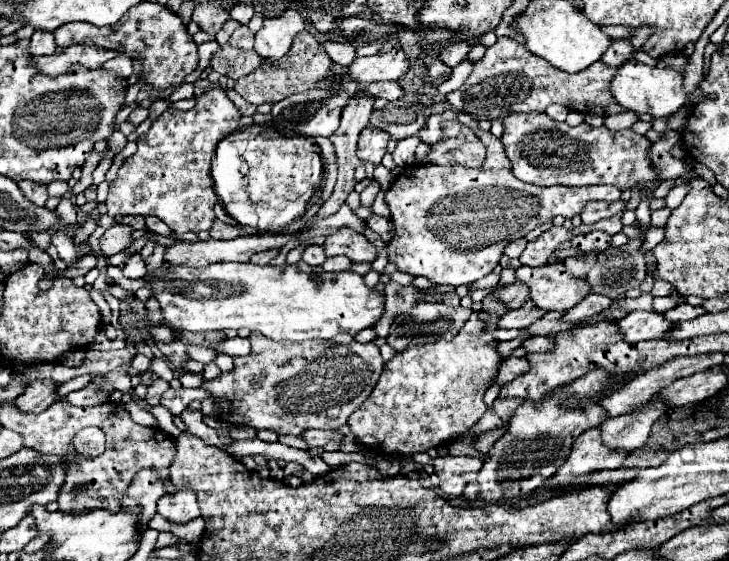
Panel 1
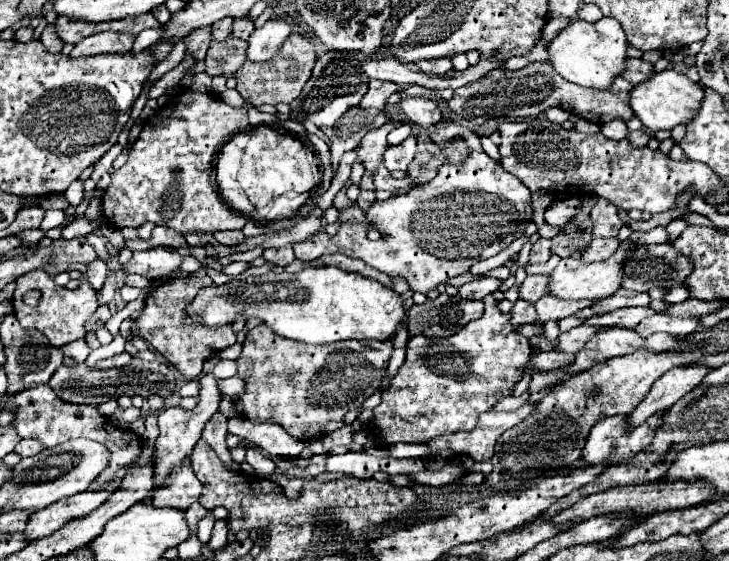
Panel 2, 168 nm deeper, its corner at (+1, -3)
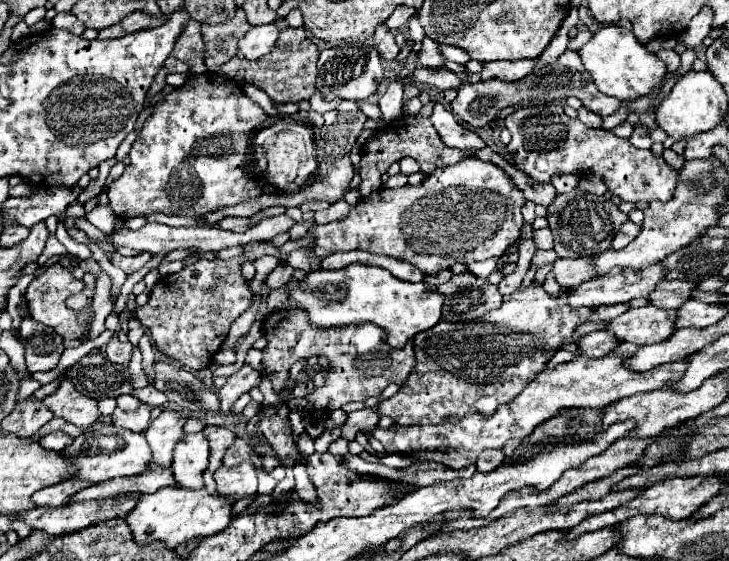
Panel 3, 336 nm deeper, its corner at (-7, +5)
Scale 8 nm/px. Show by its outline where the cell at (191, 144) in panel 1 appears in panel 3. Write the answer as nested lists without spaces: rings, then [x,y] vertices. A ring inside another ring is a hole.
[[[214,72],[188,76],[188,80],[180,88],[172,90],[162,102],[158,102],[152,114],[146,118],[138,140],[132,144],[130,164],[126,166],[124,174],[106,190],[108,206],[122,220],[148,216],[152,212],[196,218],[224,206],[258,198],[264,190],[264,184],[256,180],[256,174],[252,172],[254,162],[250,162],[250,142],[254,130],[262,130],[266,120],[266,112],[232,80]]]

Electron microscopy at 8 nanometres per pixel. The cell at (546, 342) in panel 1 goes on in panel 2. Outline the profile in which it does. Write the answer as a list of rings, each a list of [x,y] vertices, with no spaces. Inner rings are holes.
[[[576,326],[568,332],[562,332],[558,336],[558,342],[554,344],[554,350],[564,352],[564,354],[576,354],[590,338],[590,334],[594,334],[598,328],[592,326]]]

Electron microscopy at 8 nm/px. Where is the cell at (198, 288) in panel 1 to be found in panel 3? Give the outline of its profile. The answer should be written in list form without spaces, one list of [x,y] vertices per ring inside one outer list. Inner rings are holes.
[[[350,264],[342,270],[316,270],[304,280],[290,280],[290,298],[302,304],[310,322],[318,328],[348,326],[348,324],[378,324],[388,334],[388,344],[394,348],[406,346],[410,338],[440,322],[444,298],[426,282],[404,282],[394,278],[388,270],[364,264]]]

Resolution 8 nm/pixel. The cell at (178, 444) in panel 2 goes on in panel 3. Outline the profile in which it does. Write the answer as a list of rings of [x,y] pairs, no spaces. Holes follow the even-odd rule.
[[[244,364],[236,374],[232,374],[228,378],[228,382],[218,390],[218,398],[220,398],[220,412],[228,414],[232,404],[248,390],[260,386],[262,376],[266,374],[266,370],[254,370],[252,366]]]

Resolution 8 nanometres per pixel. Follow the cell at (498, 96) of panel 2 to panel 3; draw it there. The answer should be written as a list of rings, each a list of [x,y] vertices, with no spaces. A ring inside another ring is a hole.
[[[686,49],[681,54],[682,65],[678,69],[678,72],[674,74],[668,73],[664,79],[663,85],[656,88],[652,94],[646,96],[646,98],[640,98],[636,102],[620,102],[618,98],[610,98],[606,94],[602,94],[596,84],[592,82],[590,78],[590,72],[586,72],[586,68],[582,66],[582,60],[578,58],[578,52],[574,50],[566,50],[554,64],[550,66],[544,66],[540,72],[536,74],[528,74],[526,78],[522,80],[516,80],[516,82],[504,82],[504,80],[486,80],[486,82],[476,82],[476,84],[462,84],[458,88],[458,96],[456,100],[450,104],[452,106],[452,112],[456,116],[460,116],[462,122],[466,122],[468,126],[472,128],[484,128],[488,122],[494,120],[494,116],[504,110],[506,106],[512,106],[512,104],[518,104],[518,102],[542,102],[542,104],[550,104],[550,102],[556,102],[556,100],[564,100],[568,96],[576,96],[582,100],[584,108],[588,112],[594,112],[602,118],[614,114],[622,104],[630,106],[636,110],[636,114],[642,118],[642,124],[646,128],[652,130],[652,124],[656,124],[656,118],[654,118],[654,112],[648,110],[652,100],[659,95],[662,87],[668,82],[669,79],[676,77],[678,75],[685,74],[691,69],[691,66],[696,58],[695,53],[691,49]]]

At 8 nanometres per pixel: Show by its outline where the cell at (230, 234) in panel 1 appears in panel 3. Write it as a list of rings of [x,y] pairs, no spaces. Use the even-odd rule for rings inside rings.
[[[224,218],[218,222],[218,228],[230,232],[246,232],[250,228],[250,218]]]

